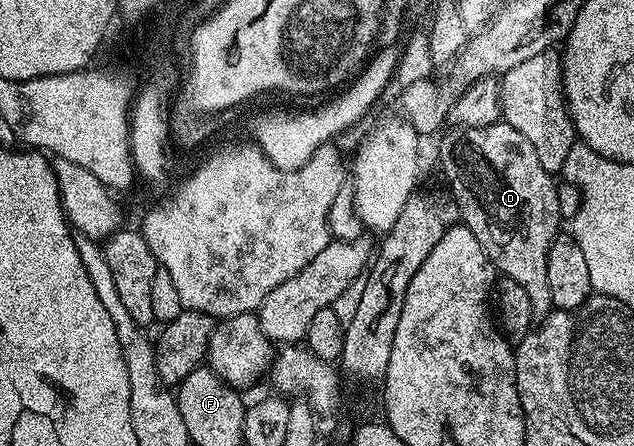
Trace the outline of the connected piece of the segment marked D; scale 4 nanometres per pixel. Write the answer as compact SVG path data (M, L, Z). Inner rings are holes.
M504 122L482 128L453 128L441 138L441 168L449 179L447 188L457 203L460 219L471 230L471 234L479 238L479 246L483 246L489 255L494 269L501 276L519 282L519 286L527 290L534 321L544 320L554 311L551 285L547 282L547 250L559 234L560 228L557 227L563 224L559 214L558 181L547 170L543 170L535 154L535 146L531 146L531 142L527 142L519 130Z

